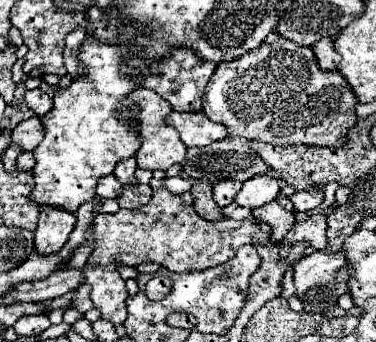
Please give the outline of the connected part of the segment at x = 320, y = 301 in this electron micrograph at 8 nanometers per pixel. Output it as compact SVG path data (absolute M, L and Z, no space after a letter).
M315 251L309 257L303 257L295 263L295 275L293 275L293 283L295 283L295 291L297 297L301 299L305 311L311 313L321 313L323 307L335 307L337 299L347 293L347 263L345 263L345 255L343 253L331 253L327 255L325 251Z

